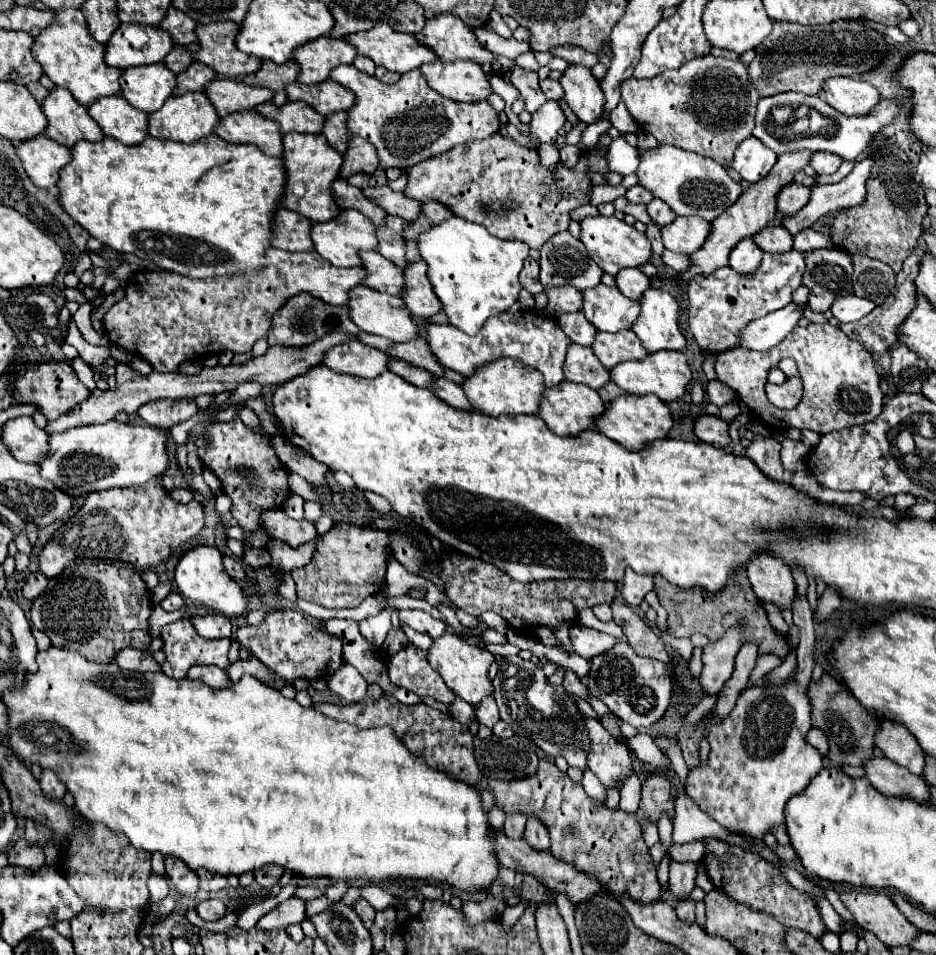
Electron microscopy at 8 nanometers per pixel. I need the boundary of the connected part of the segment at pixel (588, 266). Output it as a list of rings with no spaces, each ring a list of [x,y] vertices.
[[[569,231],[553,235],[541,247],[541,283],[547,285],[573,285],[579,291],[597,287],[603,275],[601,267],[587,257],[587,251],[579,239]]]

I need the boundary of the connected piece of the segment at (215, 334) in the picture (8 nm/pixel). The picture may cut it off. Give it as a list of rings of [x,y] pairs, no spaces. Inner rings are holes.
[[[269,247],[265,251],[267,267],[261,267],[259,271],[247,271],[233,277],[211,277],[211,279],[189,279],[183,275],[177,275],[167,269],[159,271],[143,271],[137,275],[137,279],[129,281],[125,285],[125,297],[117,301],[107,313],[105,313],[105,331],[113,345],[123,347],[129,353],[139,353],[153,371],[179,371],[179,365],[185,361],[195,361],[203,353],[247,353],[251,351],[253,343],[261,337],[267,337],[273,315],[283,307],[283,303],[289,297],[295,297],[299,293],[309,293],[317,299],[323,299],[331,305],[343,305],[347,303],[347,291],[355,285],[363,283],[365,269],[363,267],[351,267],[351,269],[339,269],[331,263],[327,263],[319,253],[315,251],[303,251],[303,253],[291,253],[283,249]]]

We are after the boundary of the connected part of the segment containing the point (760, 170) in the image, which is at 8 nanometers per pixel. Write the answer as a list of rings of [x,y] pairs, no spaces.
[[[747,137],[737,145],[733,153],[733,161],[727,167],[737,171],[747,183],[757,183],[771,171],[775,161],[777,155],[771,149],[759,143],[759,139]]]

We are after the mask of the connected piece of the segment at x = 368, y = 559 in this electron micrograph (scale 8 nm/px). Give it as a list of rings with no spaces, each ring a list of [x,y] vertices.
[[[345,521],[335,523],[335,527],[317,543],[313,561],[291,573],[297,585],[297,597],[329,609],[357,607],[363,597],[377,593],[385,585],[387,545],[389,535],[385,531],[359,527]]]

